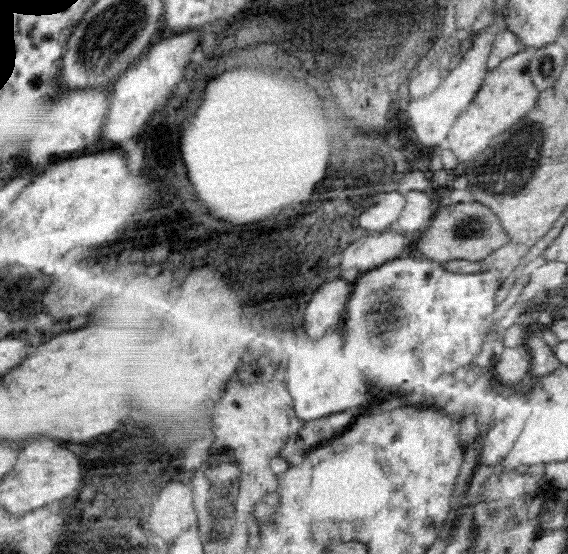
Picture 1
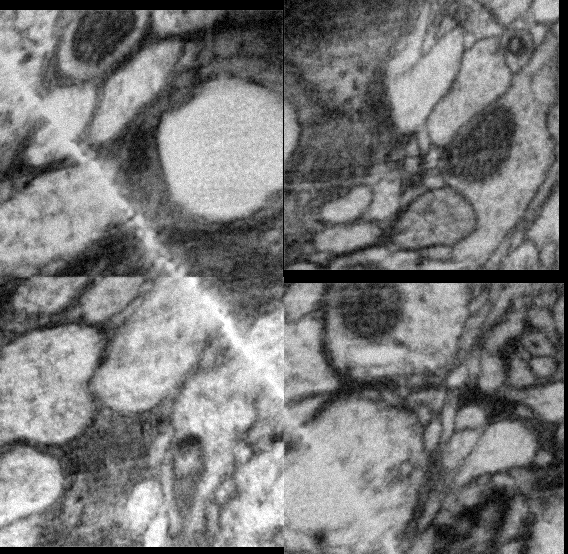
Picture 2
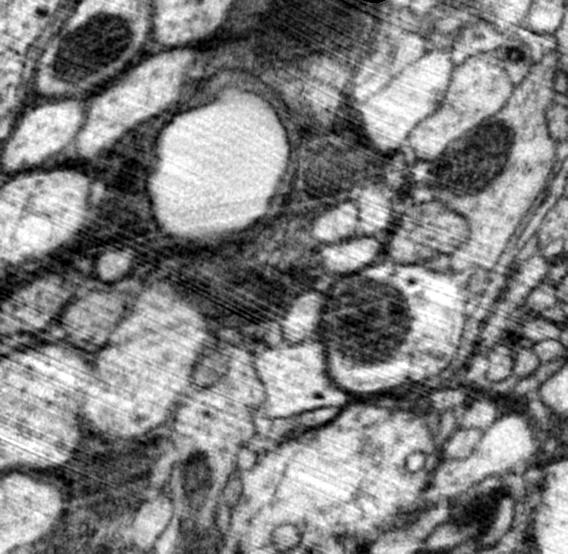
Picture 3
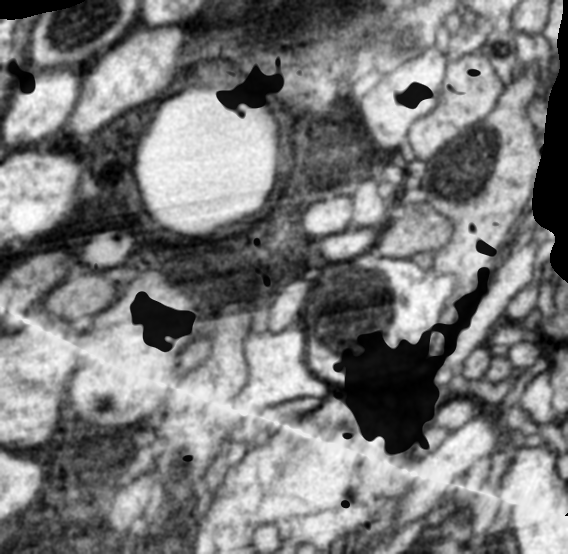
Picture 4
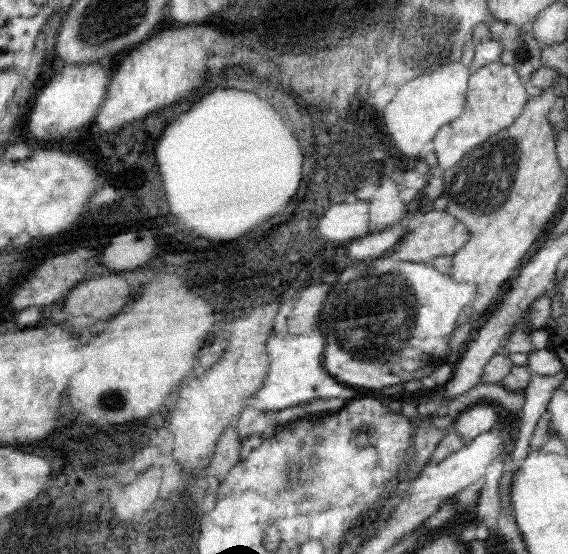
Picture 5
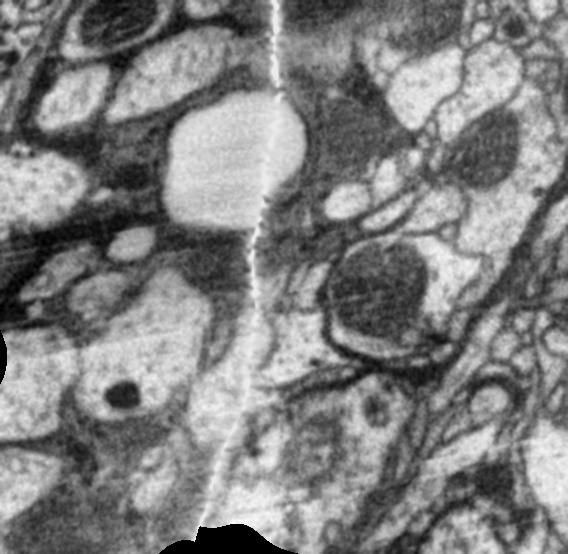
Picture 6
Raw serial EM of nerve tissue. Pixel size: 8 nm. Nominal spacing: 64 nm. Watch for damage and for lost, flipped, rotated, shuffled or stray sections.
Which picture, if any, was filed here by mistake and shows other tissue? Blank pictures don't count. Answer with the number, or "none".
none

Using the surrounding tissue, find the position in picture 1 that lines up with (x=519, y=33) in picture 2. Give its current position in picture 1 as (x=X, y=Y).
(x=547, y=53)

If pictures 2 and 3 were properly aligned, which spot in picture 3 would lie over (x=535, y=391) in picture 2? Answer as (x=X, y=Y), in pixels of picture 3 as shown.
(x=544, y=377)

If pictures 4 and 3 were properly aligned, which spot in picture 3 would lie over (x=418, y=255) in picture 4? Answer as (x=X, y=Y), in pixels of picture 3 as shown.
(x=429, y=258)

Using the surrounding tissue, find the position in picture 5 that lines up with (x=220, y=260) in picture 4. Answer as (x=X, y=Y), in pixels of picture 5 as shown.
(x=243, y=262)

